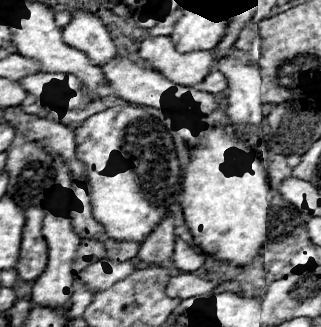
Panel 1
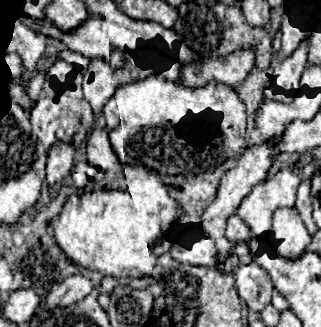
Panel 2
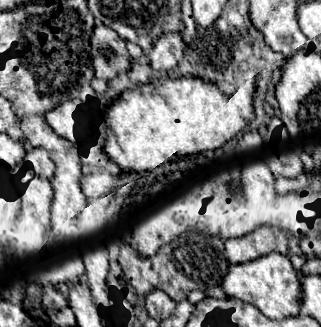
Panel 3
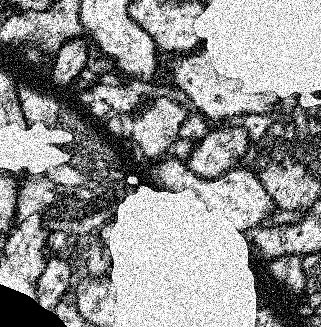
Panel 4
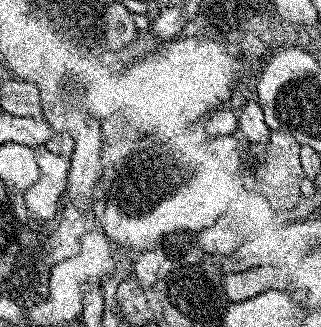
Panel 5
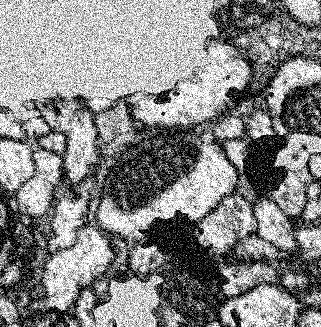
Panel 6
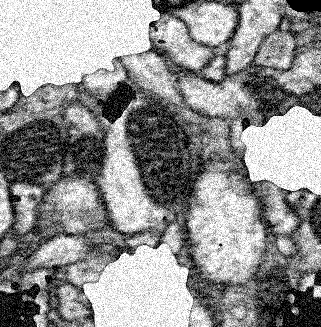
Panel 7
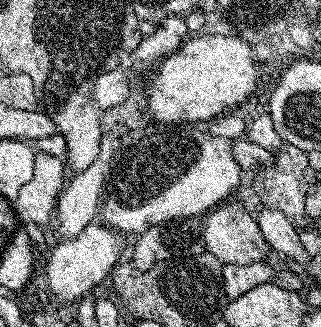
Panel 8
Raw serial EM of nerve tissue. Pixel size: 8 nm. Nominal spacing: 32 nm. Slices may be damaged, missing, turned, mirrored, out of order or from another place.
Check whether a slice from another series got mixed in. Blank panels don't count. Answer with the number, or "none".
4

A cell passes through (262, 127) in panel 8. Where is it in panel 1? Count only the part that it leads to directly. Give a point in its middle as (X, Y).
(182, 287)

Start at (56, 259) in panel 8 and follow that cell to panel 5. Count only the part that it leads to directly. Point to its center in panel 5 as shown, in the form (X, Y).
(95, 263)

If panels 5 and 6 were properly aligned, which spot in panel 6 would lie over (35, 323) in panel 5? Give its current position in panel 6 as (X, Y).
(28, 317)

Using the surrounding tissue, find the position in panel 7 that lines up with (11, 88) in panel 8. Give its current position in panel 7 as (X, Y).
(282, 48)

